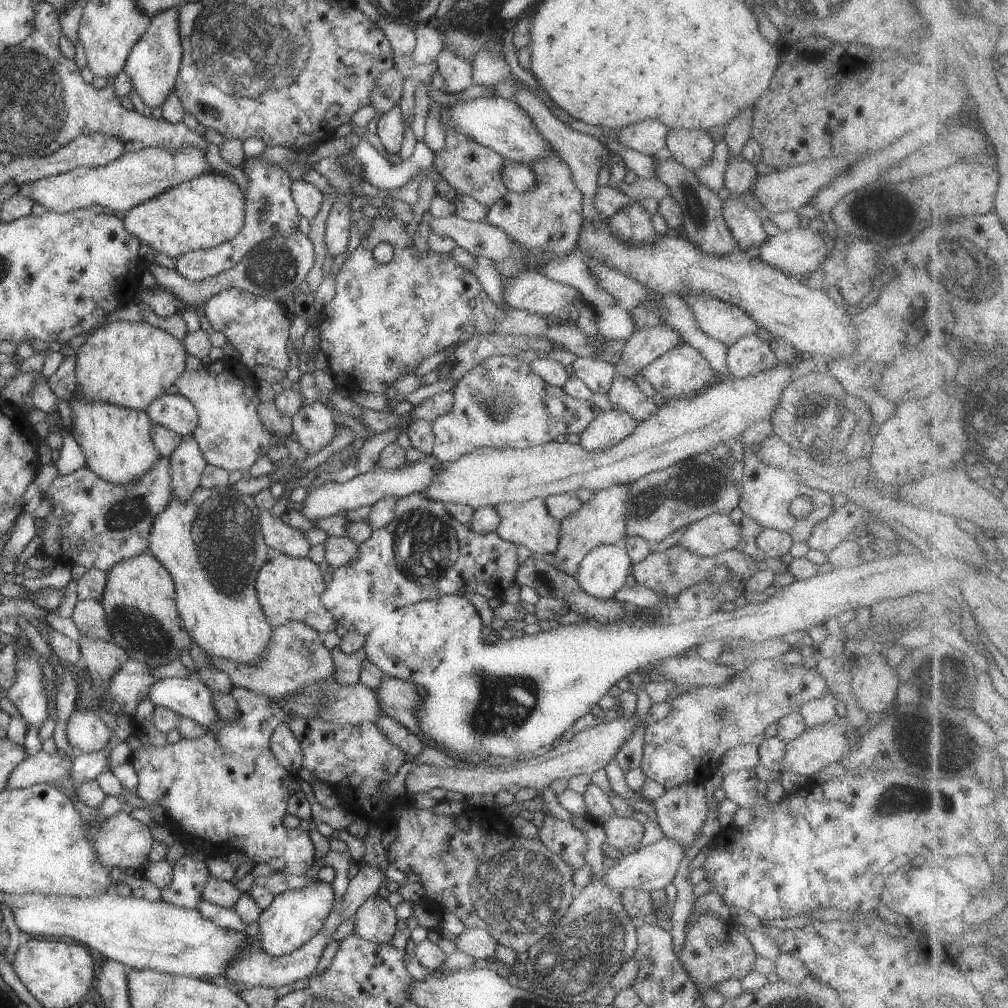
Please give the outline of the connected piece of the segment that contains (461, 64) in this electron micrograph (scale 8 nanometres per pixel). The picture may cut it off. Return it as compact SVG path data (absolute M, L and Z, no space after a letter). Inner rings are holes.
M443 48L434 65L444 78L445 90L448 94L457 94L475 83L473 79L473 66L460 58L454 48Z

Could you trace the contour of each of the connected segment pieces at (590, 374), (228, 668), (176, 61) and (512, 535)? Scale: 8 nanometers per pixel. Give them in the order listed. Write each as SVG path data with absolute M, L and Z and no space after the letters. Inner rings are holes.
M578 357L572 366L573 375L580 378L593 393L607 393L612 380L616 377L614 363L596 360L593 357Z
M289 621L273 628L270 642L262 652L258 664L238 664L223 657L209 656L212 666L226 672L234 687L266 695L269 699L282 700L294 692L300 692L308 684L334 677L334 662L330 651L323 643L322 635L300 621Z
M179 8L164 10L156 16L152 16L146 32L140 36L140 40L132 46L124 65L124 72L132 80L133 89L141 97L144 104L156 113L166 102L166 96L175 90L175 82L182 62L182 46L180 34L178 34Z
M534 497L523 503L505 502L495 506L500 524L496 532L508 542L516 545L522 544L536 554L552 554L559 543L561 521L550 516L544 499Z

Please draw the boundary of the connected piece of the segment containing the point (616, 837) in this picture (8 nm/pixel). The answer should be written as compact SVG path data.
M615 816L603 823L603 827L605 842L620 851L628 846L638 847L644 834L644 824L634 817Z

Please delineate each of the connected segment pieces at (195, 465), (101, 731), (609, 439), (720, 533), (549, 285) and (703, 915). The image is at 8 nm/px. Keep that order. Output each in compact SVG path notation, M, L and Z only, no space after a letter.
M186 435L170 456L171 489L178 498L187 500L200 485L200 476L207 465L199 444Z
M91 709L74 710L66 722L66 736L76 753L98 752L110 742L112 729Z
M622 410L602 411L581 434L579 443L588 452L602 452L636 430L638 422Z
M714 513L689 524L677 544L698 556L716 556L728 549L735 549L740 533L740 524L735 524L729 515Z
M522 270L503 288L503 300L509 307L538 316L557 318L562 310L575 309L578 302L584 301L575 288L550 280L535 270Z
M700 912L686 928L687 937L680 952L680 960L686 974L698 988L716 989L724 980L741 979L753 970L758 956L752 942L740 928L726 930L724 920L716 917L712 912Z

